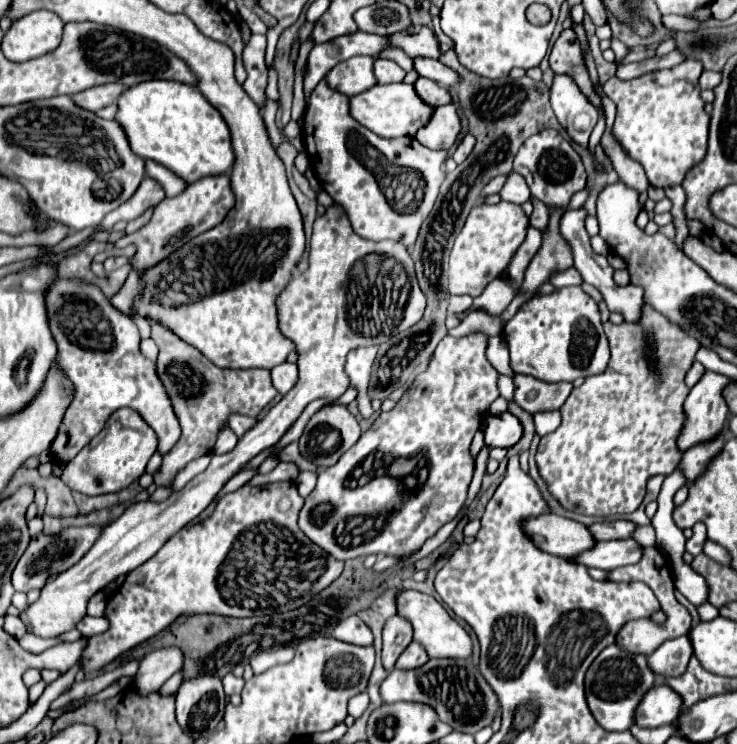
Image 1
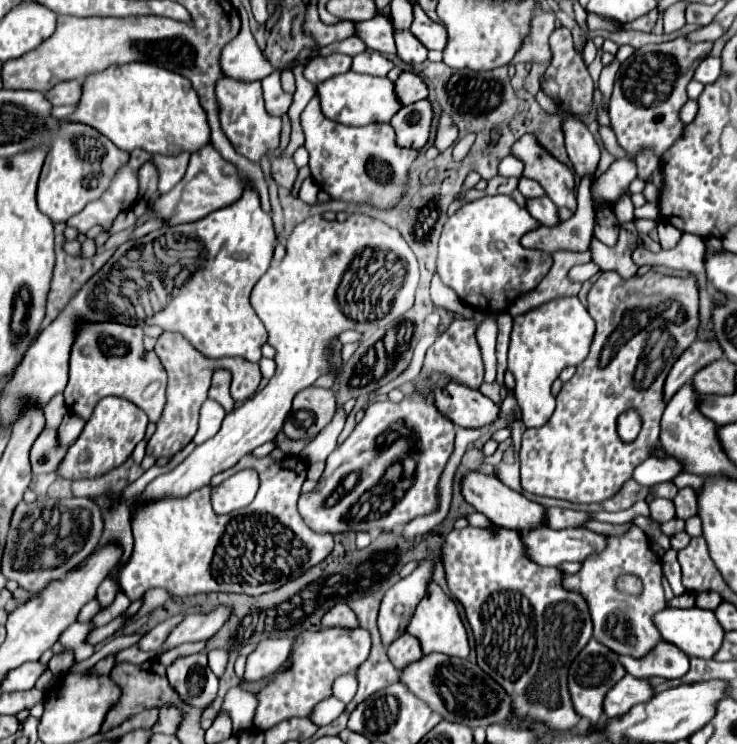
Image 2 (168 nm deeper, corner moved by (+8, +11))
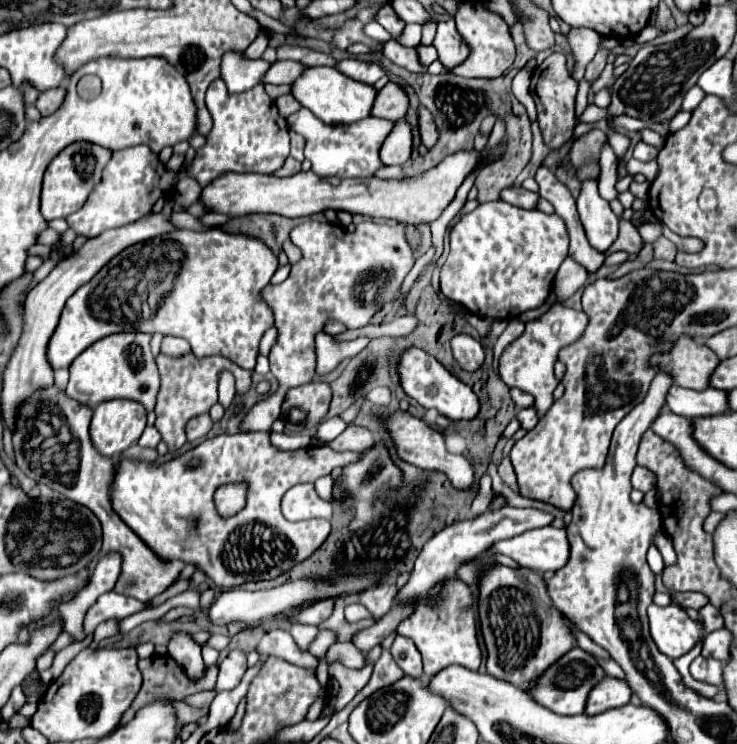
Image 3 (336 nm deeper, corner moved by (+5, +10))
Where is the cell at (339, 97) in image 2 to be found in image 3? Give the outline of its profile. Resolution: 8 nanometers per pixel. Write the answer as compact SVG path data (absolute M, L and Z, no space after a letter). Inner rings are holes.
M329 66L307 68L305 74L293 82L293 96L325 124L353 124L371 116L371 106L375 104L375 92L377 88L373 84L357 82L339 72L337 68Z

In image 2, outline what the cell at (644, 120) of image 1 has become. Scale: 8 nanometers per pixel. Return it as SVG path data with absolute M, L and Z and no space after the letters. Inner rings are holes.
M678 37L660 45L642 45L620 65L610 99L610 121L618 145L626 153L636 155L642 149L650 149L656 155L662 155L670 149L672 141L680 137L684 123L678 113L688 101L686 85L700 61L710 55L712 45L712 41L692 43L686 37Z

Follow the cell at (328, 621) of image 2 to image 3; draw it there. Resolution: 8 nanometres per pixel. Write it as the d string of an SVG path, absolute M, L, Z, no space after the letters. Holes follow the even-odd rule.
M319 600L319 602L303 608L299 614L295 614L293 622L319 626L321 622L325 622L333 614L333 606L335 606L335 600Z

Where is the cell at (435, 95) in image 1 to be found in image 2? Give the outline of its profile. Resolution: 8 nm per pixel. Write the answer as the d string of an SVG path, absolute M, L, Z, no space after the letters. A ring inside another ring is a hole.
M404 71L394 81L394 91L396 91L396 97L402 105L412 105L420 99L426 99L426 95L428 95L428 89L426 89L424 81L410 71Z

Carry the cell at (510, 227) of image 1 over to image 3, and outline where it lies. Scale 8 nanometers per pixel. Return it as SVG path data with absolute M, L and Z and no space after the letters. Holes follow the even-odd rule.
M503 200L479 204L449 234L449 256L441 268L441 292L481 318L517 318L545 302L567 248L565 222L557 214L523 210Z

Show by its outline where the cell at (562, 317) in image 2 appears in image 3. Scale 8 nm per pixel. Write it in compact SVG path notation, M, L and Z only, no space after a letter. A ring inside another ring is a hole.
M553 304L545 314L527 322L525 332L503 350L499 360L501 380L507 386L517 386L535 398L533 408L537 412L537 418L543 418L551 408L551 404L555 402L553 390L559 384L559 380L555 378L553 366L559 360L557 358L559 350L563 346L569 346L571 342L577 342L583 336L585 328L587 328L587 314L583 314L583 310L573 310L563 304Z

